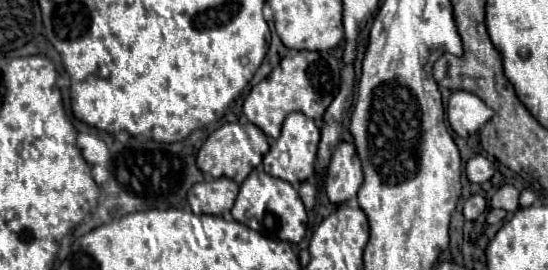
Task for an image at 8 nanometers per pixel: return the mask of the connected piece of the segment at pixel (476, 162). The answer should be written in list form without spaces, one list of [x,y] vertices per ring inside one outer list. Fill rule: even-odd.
[[[479,154],[473,156],[471,160],[468,160],[465,166],[467,178],[469,178],[471,182],[475,182],[475,184],[483,184],[483,182],[491,180],[493,172],[495,172],[495,164],[489,162],[487,158],[479,156]]]

